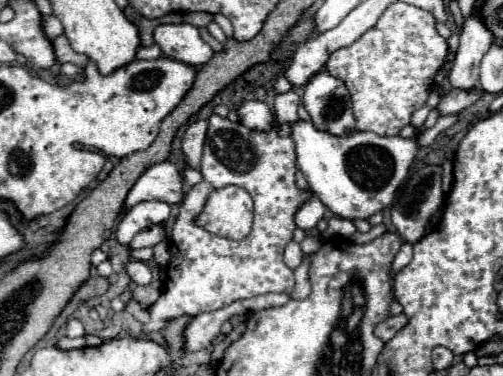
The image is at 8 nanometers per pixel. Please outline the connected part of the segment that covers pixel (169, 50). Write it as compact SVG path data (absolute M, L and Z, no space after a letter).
M188 23L156 27L154 41L160 45L166 57L182 61L190 67L200 67L214 55L210 45L202 41L198 29Z

